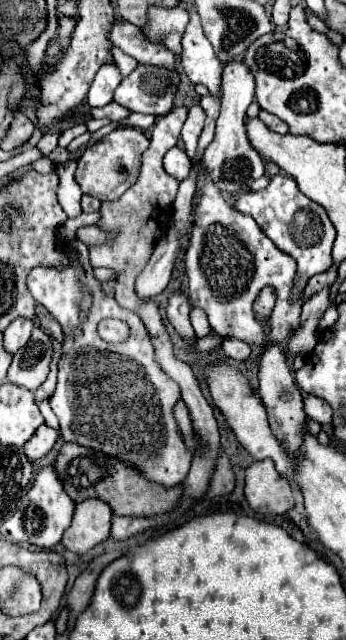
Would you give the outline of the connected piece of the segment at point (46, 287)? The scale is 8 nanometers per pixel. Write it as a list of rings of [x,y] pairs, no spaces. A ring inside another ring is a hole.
[[[76,239],[76,241],[70,241],[70,243],[68,243],[68,257],[70,257],[70,265],[68,265],[66,269],[62,269],[62,271],[52,269],[52,267],[34,267],[32,273],[28,275],[28,289],[30,289],[32,297],[34,297],[40,305],[44,305],[44,307],[58,319],[58,323],[62,325],[64,335],[66,335],[66,339],[64,339],[64,353],[62,353],[62,359],[60,359],[60,363],[58,363],[58,385],[56,385],[54,395],[50,397],[52,411],[56,413],[56,417],[58,417],[58,421],[60,421],[60,433],[62,433],[62,439],[64,439],[64,441],[80,443],[80,445],[84,445],[84,447],[92,447],[92,449],[102,451],[102,453],[106,453],[106,455],[120,457],[122,461],[126,461],[126,463],[138,467],[140,473],[142,473],[146,479],[150,479],[150,481],[162,483],[162,485],[166,485],[166,487],[178,485],[178,483],[182,483],[182,481],[186,479],[188,469],[190,469],[190,461],[192,461],[192,455],[186,451],[184,441],[182,441],[182,435],[180,435],[180,431],[178,431],[178,427],[176,427],[176,421],[174,421],[174,417],[172,417],[172,407],[174,407],[174,403],[180,399],[180,389],[178,389],[178,385],[176,385],[176,383],[174,383],[174,381],[172,381],[172,379],[158,367],[158,363],[156,363],[156,359],[154,359],[154,345],[152,345],[152,339],[150,339],[150,335],[148,335],[148,331],[146,331],[142,319],[140,319],[134,311],[128,311],[128,315],[130,315],[130,323],[126,323],[126,309],[118,307],[118,303],[116,303],[114,297],[104,295],[100,283],[98,283],[98,281],[94,279],[94,275],[92,275],[92,267],[90,267],[90,263],[88,263],[88,247],[86,247],[82,241],[78,241],[78,239]],[[82,285],[90,287],[90,291],[92,291],[92,309],[90,309],[90,315],[88,315],[86,321],[80,321],[80,317],[78,317],[78,297],[82,295],[82,293],[80,293],[80,291],[82,291]],[[110,317],[112,317],[112,319],[120,319],[120,321],[124,321],[128,327],[132,325],[132,337],[128,337],[128,339],[122,341],[122,343],[104,343],[104,339],[100,339],[96,327],[98,327],[98,323],[100,323],[102,319],[110,319]]]

